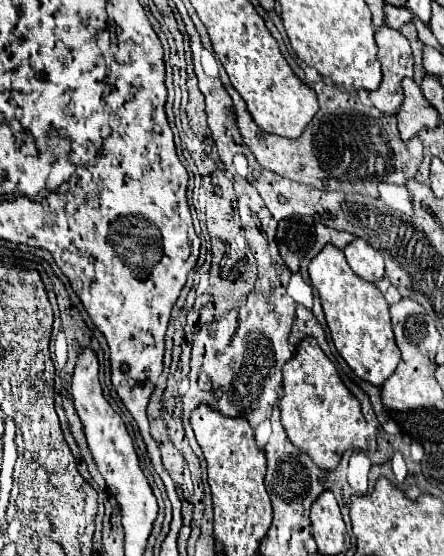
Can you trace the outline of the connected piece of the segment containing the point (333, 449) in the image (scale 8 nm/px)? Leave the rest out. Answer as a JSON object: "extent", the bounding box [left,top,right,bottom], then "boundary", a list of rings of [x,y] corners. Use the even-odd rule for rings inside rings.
{"extent":[280,337,376,469],"boundary":[[[304,337],[296,347],[294,357],[284,365],[284,397],[280,399],[280,413],[282,413],[282,425],[292,445],[308,453],[310,459],[322,469],[334,469],[346,449],[368,451],[376,445],[376,433],[368,427],[366,419],[362,417],[358,399],[340,381],[334,363],[324,355],[314,337]]]}

